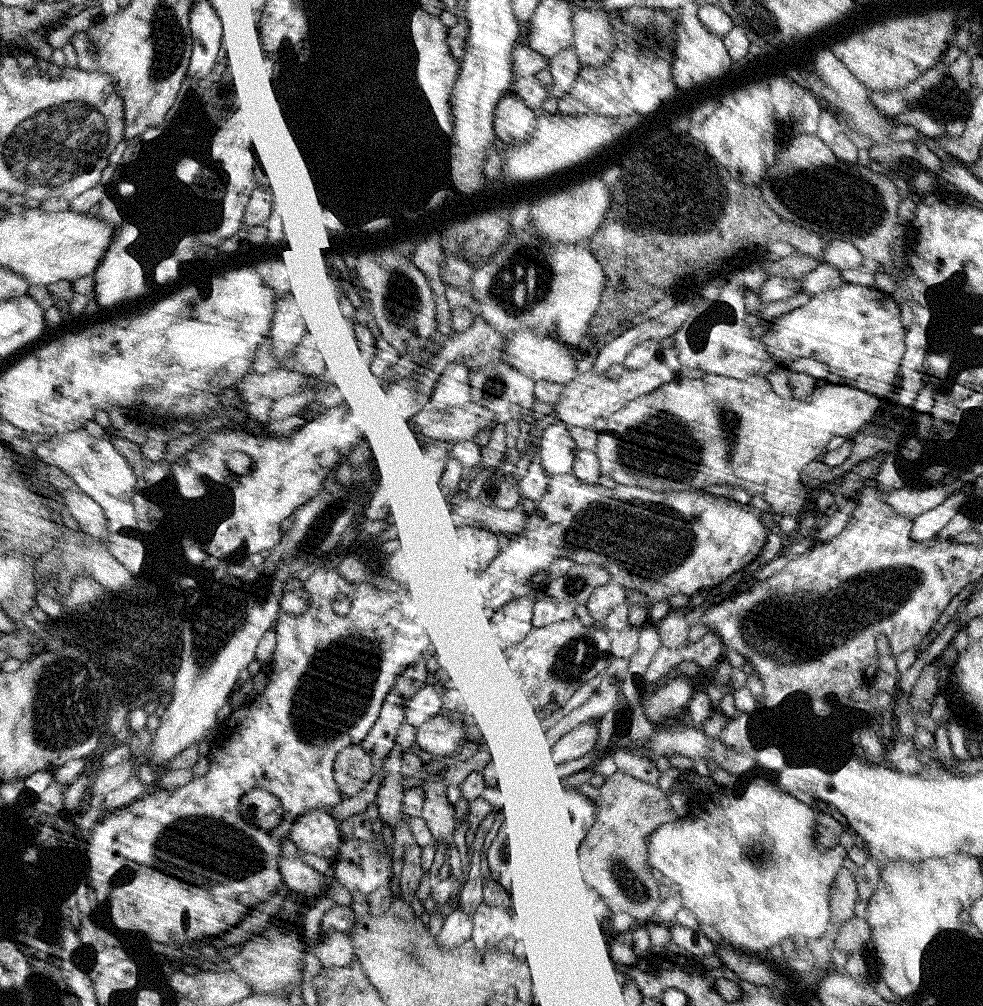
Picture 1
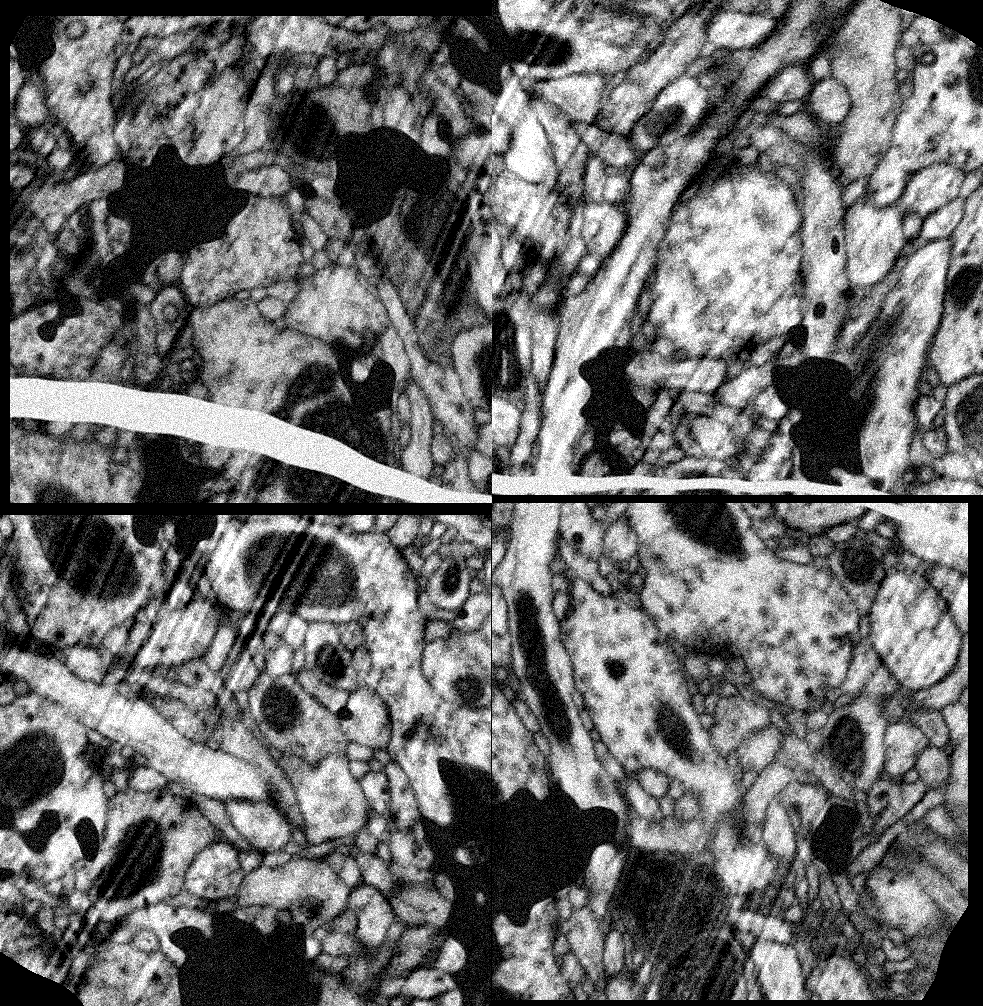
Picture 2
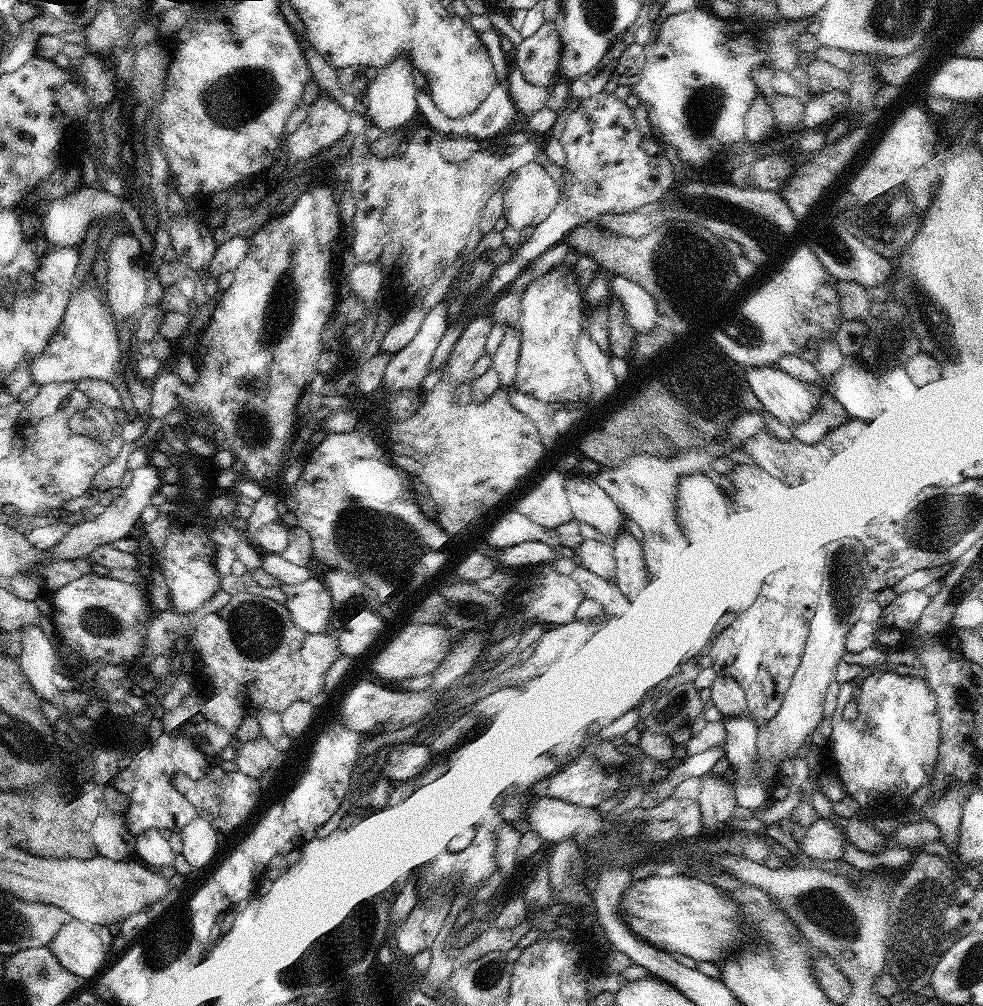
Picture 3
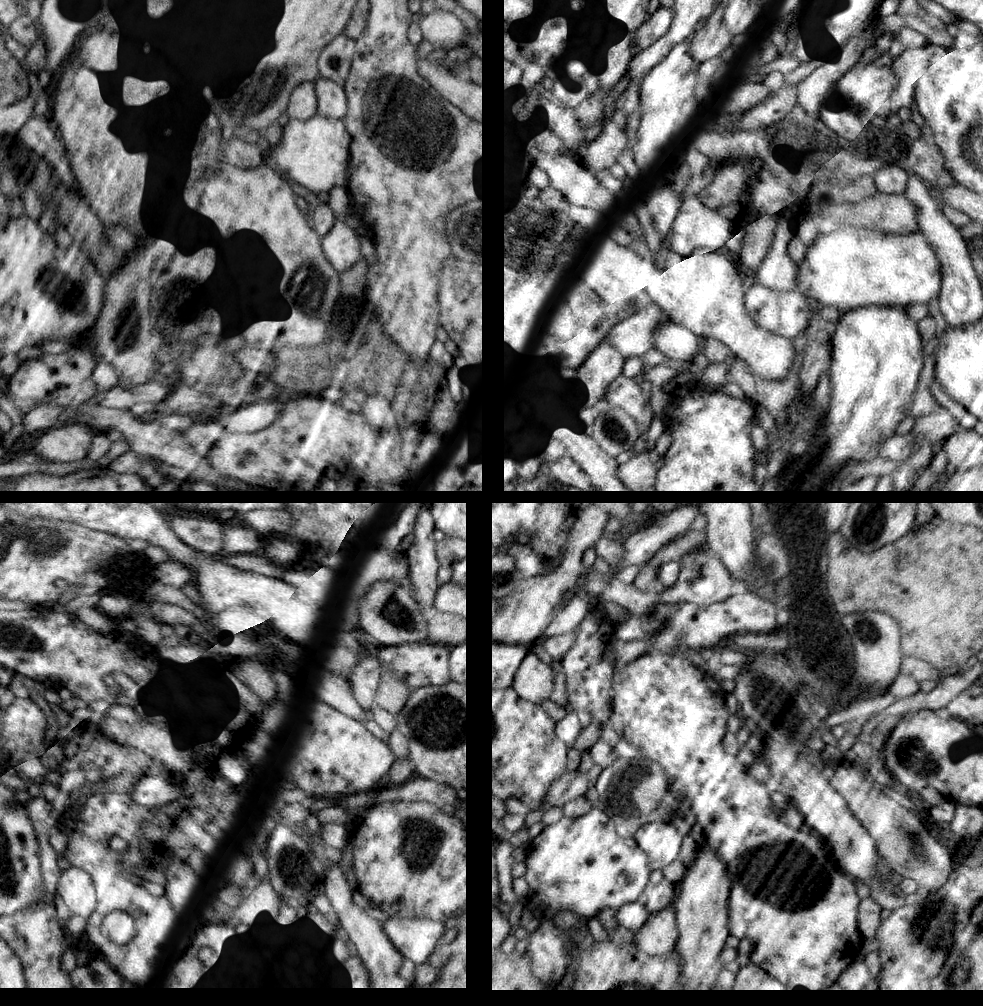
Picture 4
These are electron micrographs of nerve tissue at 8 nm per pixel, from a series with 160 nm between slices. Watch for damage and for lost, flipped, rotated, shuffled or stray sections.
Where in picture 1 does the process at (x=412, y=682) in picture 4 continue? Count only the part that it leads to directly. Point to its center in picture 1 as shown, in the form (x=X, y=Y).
(x=607, y=596)

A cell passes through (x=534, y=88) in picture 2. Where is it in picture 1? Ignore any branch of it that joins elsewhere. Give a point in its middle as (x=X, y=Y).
(x=593, y=37)

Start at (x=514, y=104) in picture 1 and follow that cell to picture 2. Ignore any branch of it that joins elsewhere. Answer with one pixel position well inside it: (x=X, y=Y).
(x=604, y=223)

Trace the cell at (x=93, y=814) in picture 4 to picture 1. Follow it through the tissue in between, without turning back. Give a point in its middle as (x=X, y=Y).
(x=913, y=903)

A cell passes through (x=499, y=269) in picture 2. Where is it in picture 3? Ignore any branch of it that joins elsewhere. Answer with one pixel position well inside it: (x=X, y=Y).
(x=705, y=517)

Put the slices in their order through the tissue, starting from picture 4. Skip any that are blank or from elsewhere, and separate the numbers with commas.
4, 3, 1, 2

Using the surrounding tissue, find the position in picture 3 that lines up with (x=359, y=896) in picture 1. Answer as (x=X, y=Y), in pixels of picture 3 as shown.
(x=146, y=802)

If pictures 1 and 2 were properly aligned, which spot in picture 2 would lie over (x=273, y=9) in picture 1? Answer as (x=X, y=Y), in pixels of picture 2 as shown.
(x=897, y=228)

